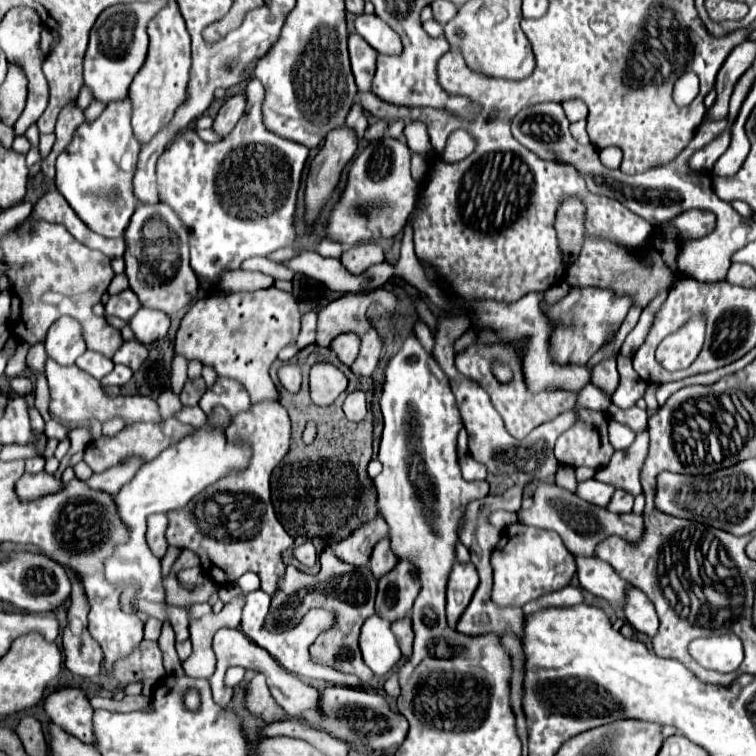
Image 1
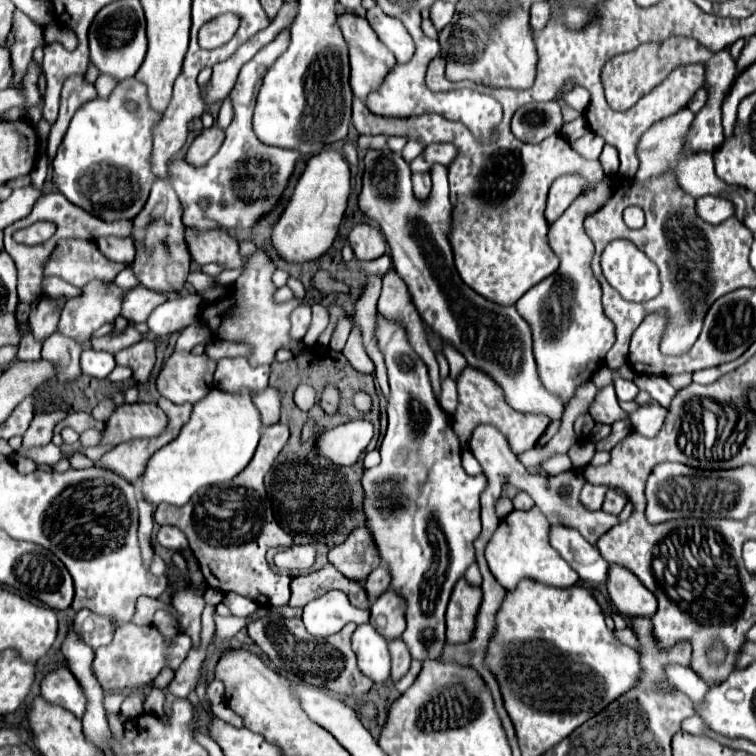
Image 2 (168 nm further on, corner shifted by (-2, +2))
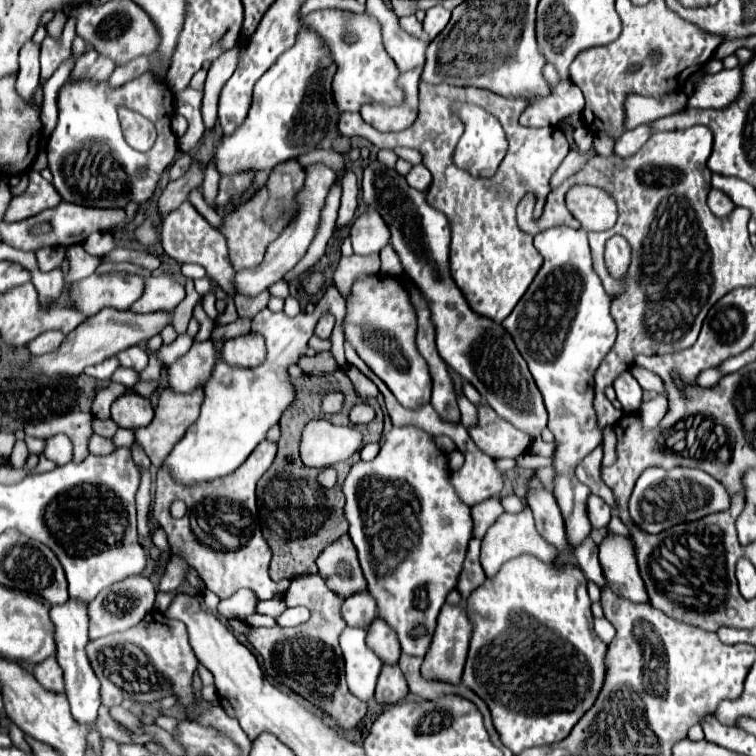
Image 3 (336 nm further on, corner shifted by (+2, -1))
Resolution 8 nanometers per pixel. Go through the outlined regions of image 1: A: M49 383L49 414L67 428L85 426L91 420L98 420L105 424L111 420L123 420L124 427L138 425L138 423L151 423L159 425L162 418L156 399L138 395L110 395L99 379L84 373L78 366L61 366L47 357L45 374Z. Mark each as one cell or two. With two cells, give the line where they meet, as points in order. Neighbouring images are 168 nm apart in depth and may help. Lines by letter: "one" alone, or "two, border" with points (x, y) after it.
A: one

